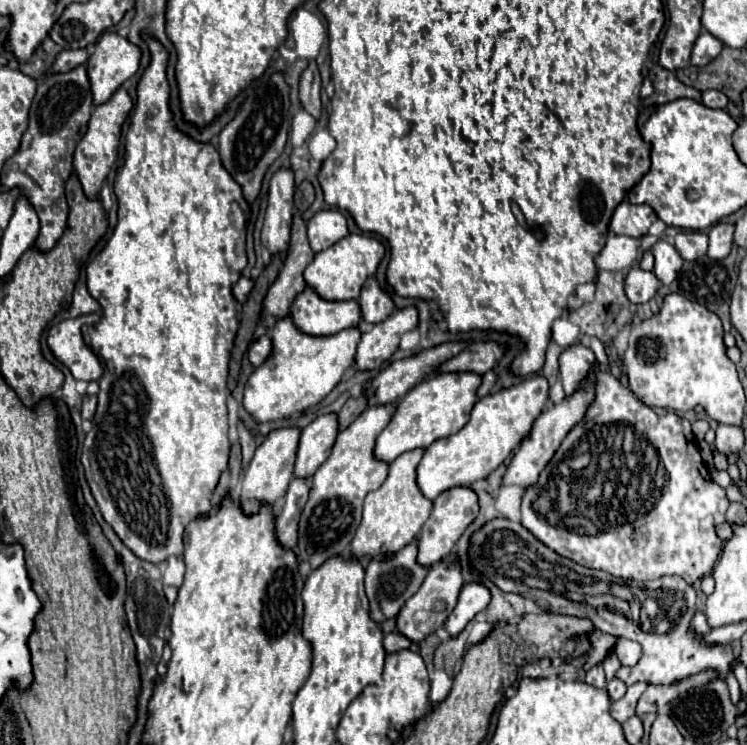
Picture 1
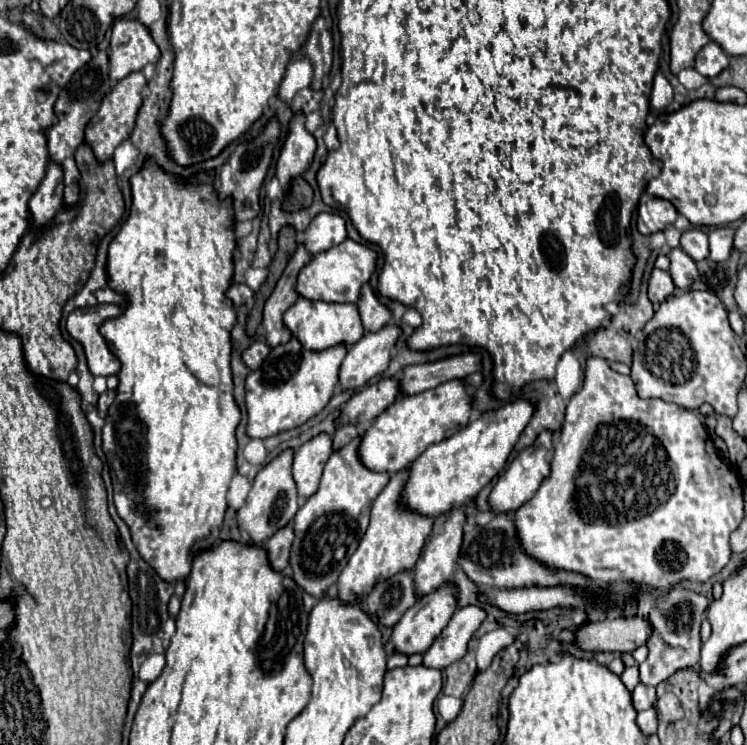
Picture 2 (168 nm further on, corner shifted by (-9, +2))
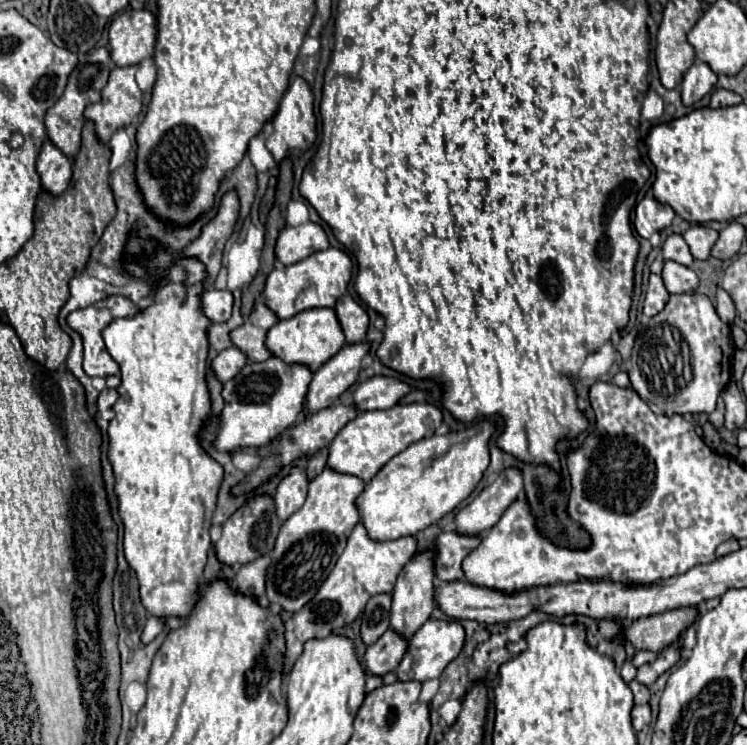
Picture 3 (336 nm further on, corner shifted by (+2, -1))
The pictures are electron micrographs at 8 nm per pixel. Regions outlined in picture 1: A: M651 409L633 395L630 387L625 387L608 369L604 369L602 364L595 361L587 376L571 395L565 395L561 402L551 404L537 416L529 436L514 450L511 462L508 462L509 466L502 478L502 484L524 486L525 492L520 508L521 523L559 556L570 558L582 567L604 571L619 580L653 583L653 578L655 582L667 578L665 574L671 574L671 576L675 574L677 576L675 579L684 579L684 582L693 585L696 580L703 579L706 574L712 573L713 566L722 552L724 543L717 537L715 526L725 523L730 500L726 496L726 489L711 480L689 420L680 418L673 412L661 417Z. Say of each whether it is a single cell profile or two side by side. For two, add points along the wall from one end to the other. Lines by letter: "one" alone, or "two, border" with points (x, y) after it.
A: two, border (602, 367), (597, 372), (594, 400), (584, 416), (566, 434), (536, 482), (525, 489)

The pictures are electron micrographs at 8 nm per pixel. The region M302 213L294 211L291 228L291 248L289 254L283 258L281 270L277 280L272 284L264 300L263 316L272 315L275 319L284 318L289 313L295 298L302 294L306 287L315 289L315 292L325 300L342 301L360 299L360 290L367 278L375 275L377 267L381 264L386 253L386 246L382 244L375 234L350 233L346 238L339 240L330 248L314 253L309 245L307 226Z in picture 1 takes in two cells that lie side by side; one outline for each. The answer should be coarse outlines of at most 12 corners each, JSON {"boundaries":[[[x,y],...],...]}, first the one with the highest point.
{"boundaries":[[[294,211],[291,248],[264,300],[263,316],[284,318],[306,289],[314,260],[302,213]],[[350,233],[315,253],[307,287],[325,300],[360,299],[386,246]]]}

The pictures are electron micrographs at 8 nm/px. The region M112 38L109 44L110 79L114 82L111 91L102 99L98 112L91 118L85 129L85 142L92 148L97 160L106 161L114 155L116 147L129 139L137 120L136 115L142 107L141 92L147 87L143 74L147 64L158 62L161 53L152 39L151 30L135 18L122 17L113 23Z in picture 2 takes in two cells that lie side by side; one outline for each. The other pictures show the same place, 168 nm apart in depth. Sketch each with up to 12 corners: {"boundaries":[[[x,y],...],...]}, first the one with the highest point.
{"boundaries":[[[135,18],[113,23],[110,79],[158,62],[151,30]],[[141,70],[114,82],[85,129],[106,161],[129,139],[147,80]]]}

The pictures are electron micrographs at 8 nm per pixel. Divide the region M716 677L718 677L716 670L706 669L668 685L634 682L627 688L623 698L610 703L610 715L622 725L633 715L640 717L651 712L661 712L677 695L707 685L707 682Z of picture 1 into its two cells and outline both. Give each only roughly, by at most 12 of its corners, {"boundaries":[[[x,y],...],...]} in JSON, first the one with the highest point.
{"boundaries":[[[706,669],[668,685],[648,684],[636,716],[661,712],[677,695],[718,677]],[[634,682],[623,698],[610,703],[610,715],[622,725],[636,715],[647,683]]]}

